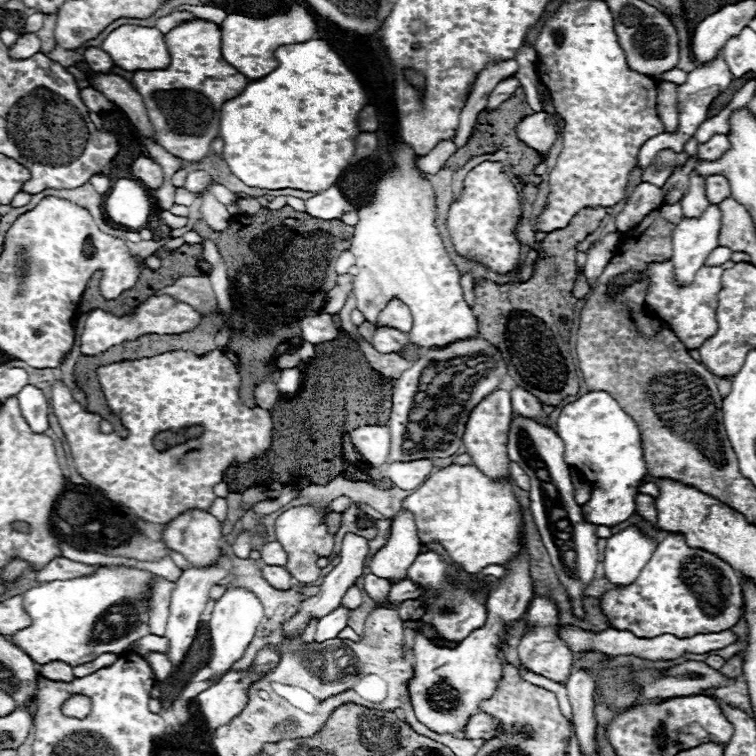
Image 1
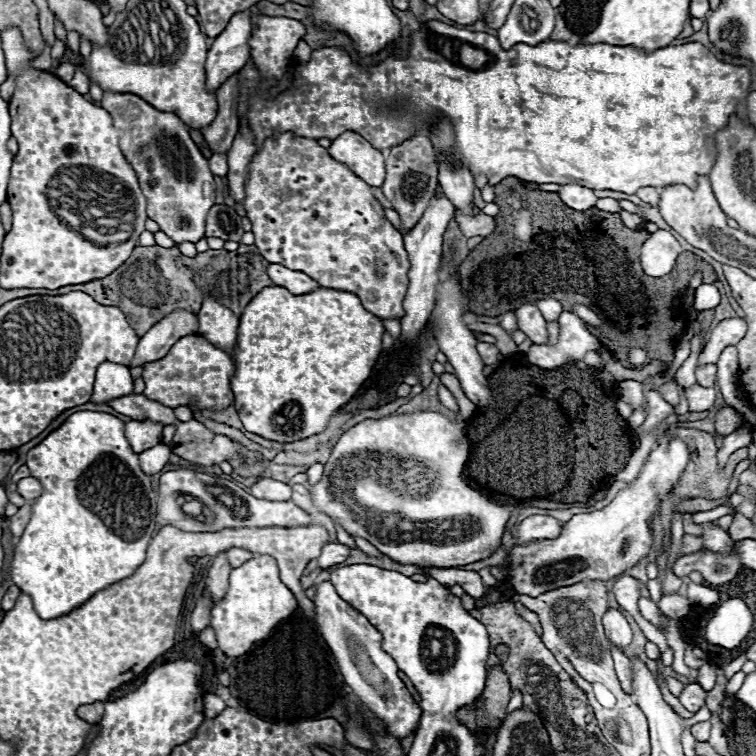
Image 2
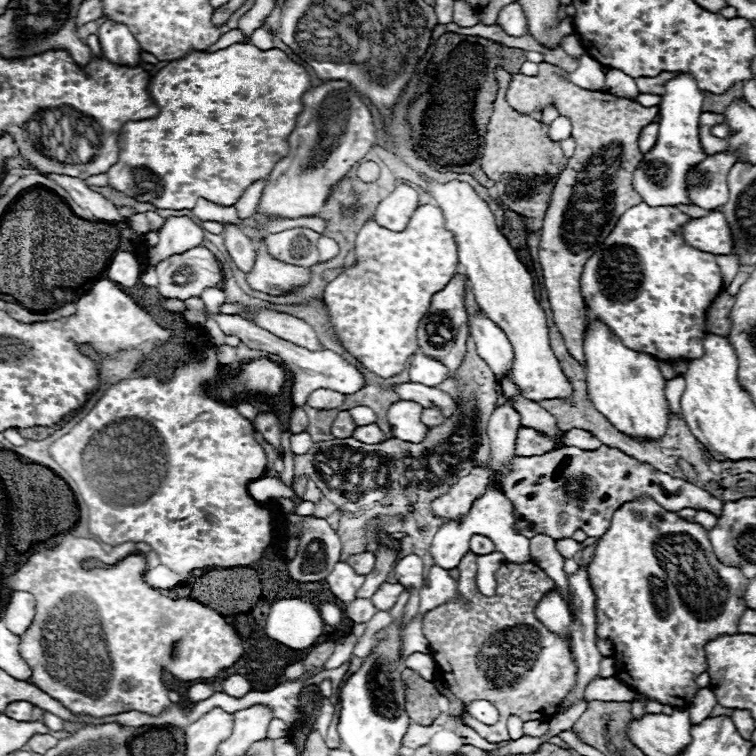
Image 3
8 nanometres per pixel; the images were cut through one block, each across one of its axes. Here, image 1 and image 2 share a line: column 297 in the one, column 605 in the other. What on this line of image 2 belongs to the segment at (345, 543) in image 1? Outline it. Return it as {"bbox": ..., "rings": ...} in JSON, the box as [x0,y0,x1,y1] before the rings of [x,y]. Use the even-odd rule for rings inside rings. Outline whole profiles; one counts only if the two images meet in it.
{"bbox":[602,608,632,650],"rings":[[[608,608],[608,612],[602,618],[602,624],[606,630],[606,638],[612,642],[612,646],[624,650],[632,642],[632,630],[620,610]]]}

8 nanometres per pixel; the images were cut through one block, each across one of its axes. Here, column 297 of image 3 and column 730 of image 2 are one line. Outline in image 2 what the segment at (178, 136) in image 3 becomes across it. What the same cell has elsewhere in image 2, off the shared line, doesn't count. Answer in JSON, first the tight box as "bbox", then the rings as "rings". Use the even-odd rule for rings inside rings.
{"bbox":[238,20,752,194],"rings":[[[428,20],[420,30],[416,30],[412,34],[412,42],[408,48],[398,48],[394,50],[382,64],[372,66],[372,68],[360,68],[358,64],[354,64],[350,60],[350,56],[340,50],[340,48],[320,48],[312,52],[312,58],[306,64],[290,64],[284,78],[276,84],[276,90],[268,90],[266,94],[258,96],[254,94],[252,98],[248,98],[248,92],[258,90],[258,70],[254,66],[254,62],[248,62],[242,70],[240,70],[240,86],[242,86],[242,94],[240,94],[240,106],[238,106],[238,116],[246,116],[250,120],[250,128],[256,136],[256,146],[260,146],[266,138],[274,136],[276,130],[282,132],[296,132],[300,136],[306,138],[338,138],[342,132],[350,130],[356,132],[360,136],[364,136],[372,146],[376,146],[378,150],[388,150],[392,146],[398,146],[400,142],[412,138],[414,134],[418,134],[424,126],[424,132],[428,134],[428,124],[434,116],[444,114],[450,118],[454,132],[456,132],[456,148],[464,158],[464,164],[470,168],[472,174],[486,174],[490,184],[498,184],[502,178],[506,176],[516,176],[520,180],[526,182],[538,182],[538,184],[564,184],[564,182],[580,182],[586,188],[592,190],[616,190],[616,192],[624,192],[624,194],[636,194],[638,188],[644,186],[652,186],[652,188],[666,188],[672,184],[684,184],[688,188],[696,188],[696,180],[700,176],[708,176],[714,162],[716,162],[716,142],[714,136],[718,130],[726,128],[730,122],[730,116],[736,114],[740,120],[748,120],[748,110],[746,110],[746,98],[750,94],[750,84],[752,84],[752,74],[746,66],[734,66],[728,62],[718,60],[704,44],[700,42],[690,42],[690,44],[680,44],[680,46],[666,46],[654,52],[644,54],[642,50],[630,48],[630,46],[612,46],[612,44],[584,44],[584,46],[570,46],[566,42],[554,42],[554,40],[546,40],[538,46],[528,46],[528,44],[516,44],[512,50],[502,50],[500,42],[496,36],[490,36],[486,32],[470,32],[464,28],[456,28],[456,26],[448,26],[442,24],[438,20]],[[464,46],[470,46],[474,50],[480,50],[484,54],[484,64],[478,68],[466,66],[460,60],[460,50]]]}

